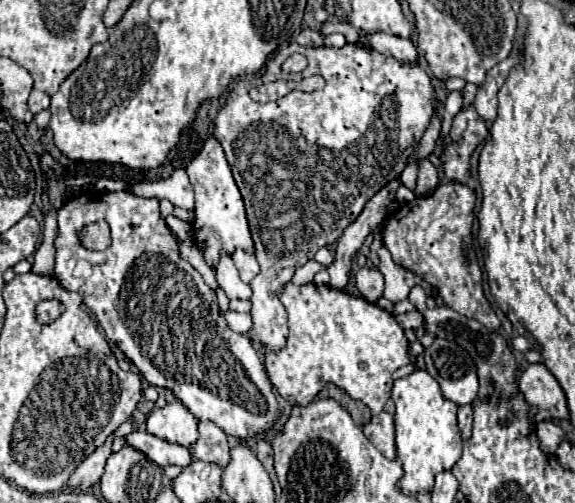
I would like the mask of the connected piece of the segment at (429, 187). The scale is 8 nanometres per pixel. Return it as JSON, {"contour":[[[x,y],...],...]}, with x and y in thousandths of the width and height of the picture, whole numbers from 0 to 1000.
{"contour":[[[718,314],[725,326],[729,326],[729,350],[725,350],[725,390],[746,390],[757,382],[760,374],[760,338],[757,330],[746,322],[746,318],[725,318]]]}

